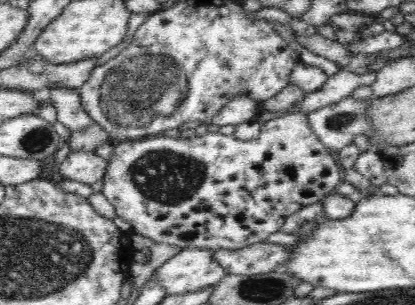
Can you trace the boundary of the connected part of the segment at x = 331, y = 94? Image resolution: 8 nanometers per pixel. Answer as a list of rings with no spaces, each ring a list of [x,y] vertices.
[[[340,66],[337,74],[329,76],[321,89],[305,94],[303,100],[295,103],[295,107],[300,107],[300,112],[304,114],[321,110],[325,106],[338,104],[341,100],[348,98],[360,86],[371,87],[376,79],[375,71],[367,72],[367,74],[355,74],[347,67]]]

